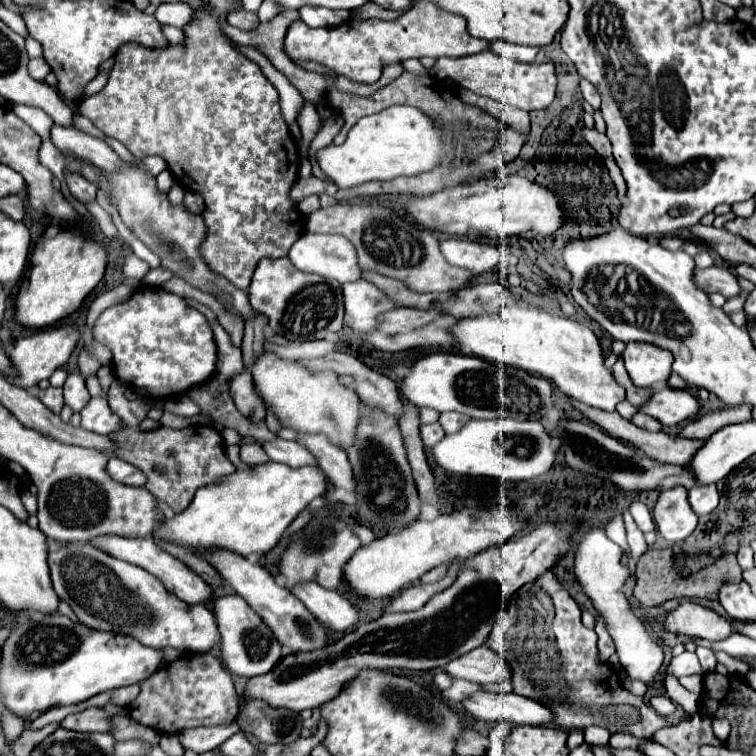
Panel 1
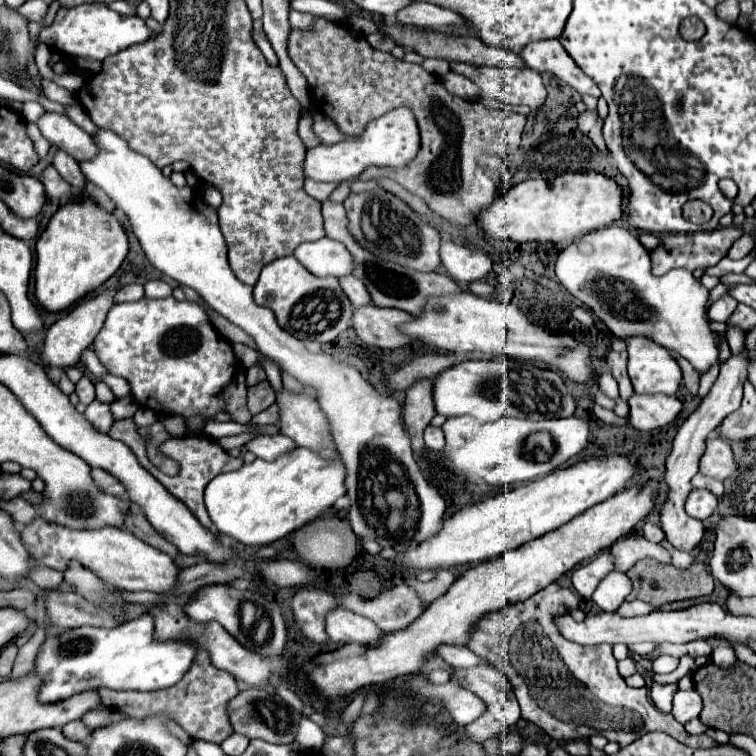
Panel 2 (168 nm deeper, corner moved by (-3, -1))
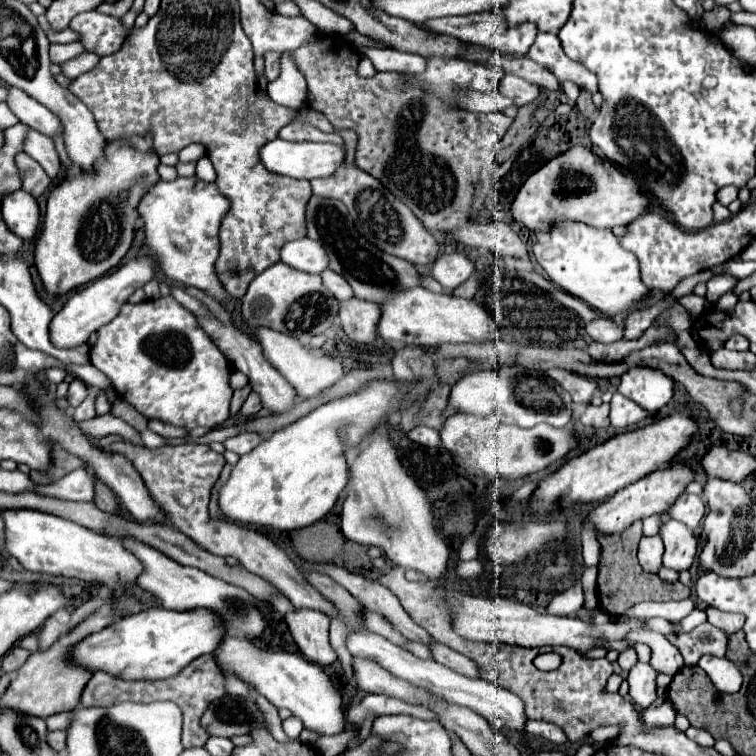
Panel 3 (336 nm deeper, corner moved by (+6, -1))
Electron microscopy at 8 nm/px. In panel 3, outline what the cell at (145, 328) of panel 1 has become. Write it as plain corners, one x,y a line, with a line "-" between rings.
172,296
144,300
140,304
124,304
120,314
98,330
96,344
90,348
90,362
110,378
118,396
148,420
162,420
166,424
192,430
196,426
216,428
228,418
232,398
228,380
232,366
210,338
206,338
204,330
200,330
196,316

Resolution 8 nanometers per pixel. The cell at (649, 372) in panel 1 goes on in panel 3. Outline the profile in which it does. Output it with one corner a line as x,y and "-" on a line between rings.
630,368
620,376
618,392
652,414
670,402
674,396
674,382
658,370

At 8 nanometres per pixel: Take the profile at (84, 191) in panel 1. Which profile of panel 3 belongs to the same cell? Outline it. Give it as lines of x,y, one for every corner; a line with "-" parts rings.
28,128
26,140
24,140
24,152
30,158
38,160
38,164
46,170
46,174
50,178
56,178
56,174
60,170
60,158
58,158
58,154
54,150
54,144
52,144
52,140
48,136
40,134
38,130

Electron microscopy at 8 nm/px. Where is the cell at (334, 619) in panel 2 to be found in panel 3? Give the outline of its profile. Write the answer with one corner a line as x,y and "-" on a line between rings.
350,632
348,634
348,650
352,656
362,656
362,658
370,658
370,660
378,662
382,668
390,670
390,674
404,678
412,686
418,686
418,688
424,688
436,696
442,696
450,704
474,710
476,714
484,716
494,728
498,728
502,732
514,732
514,734
526,736
524,728
526,728
528,718
524,714
524,702
516,694
508,692
506,688
502,688
494,682
488,682
482,678
466,678
466,676
456,674
454,670
438,664
436,660
416,658
408,650
392,644
390,640
382,638
380,634
374,634
374,632

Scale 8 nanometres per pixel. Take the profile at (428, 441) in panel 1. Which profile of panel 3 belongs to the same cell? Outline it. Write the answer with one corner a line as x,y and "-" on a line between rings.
416,426
412,428
408,434
406,434
412,442
418,442
422,446
438,446
440,444
440,434
434,430
434,428
428,428
428,426

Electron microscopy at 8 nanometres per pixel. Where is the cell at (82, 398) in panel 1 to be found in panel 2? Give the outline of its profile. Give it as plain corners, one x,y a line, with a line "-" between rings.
83,376
83,378
77,382
75,392
77,392
77,396
79,396
79,400
81,400
83,404
91,404
91,402
95,400
95,386
93,386
93,382
91,382
87,376

